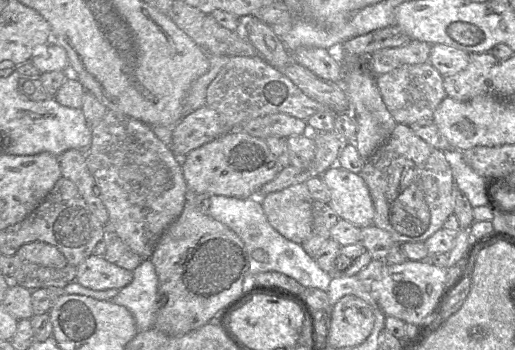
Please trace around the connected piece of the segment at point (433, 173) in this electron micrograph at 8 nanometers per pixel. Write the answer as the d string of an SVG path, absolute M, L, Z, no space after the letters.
M396 124L387 140L365 160L360 176L365 181L373 201L373 226L387 231L396 243L425 242L443 228L446 219L453 214L455 184L443 151L426 143L407 125Z

